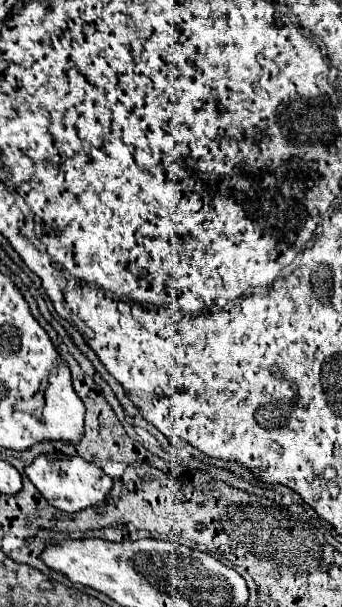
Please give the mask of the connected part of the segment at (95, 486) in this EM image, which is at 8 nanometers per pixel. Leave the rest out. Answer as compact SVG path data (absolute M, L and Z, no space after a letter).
M49 453L39 455L33 459L31 465L25 467L25 475L53 507L67 513L75 513L95 503L101 503L105 495L109 493L109 489L113 487L111 477L107 477L101 467L91 465L89 461L83 461L81 457L67 457L67 455L63 457L49 455Z

